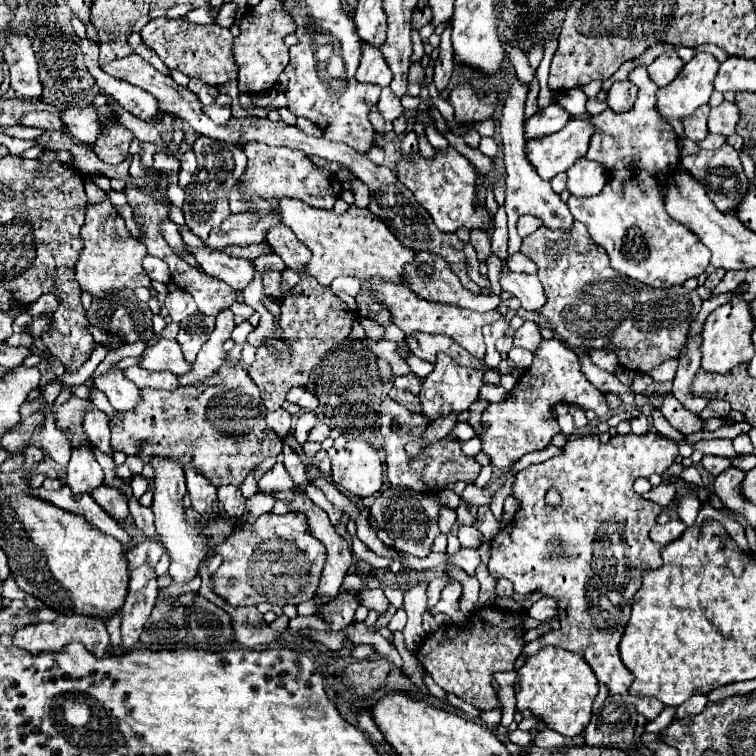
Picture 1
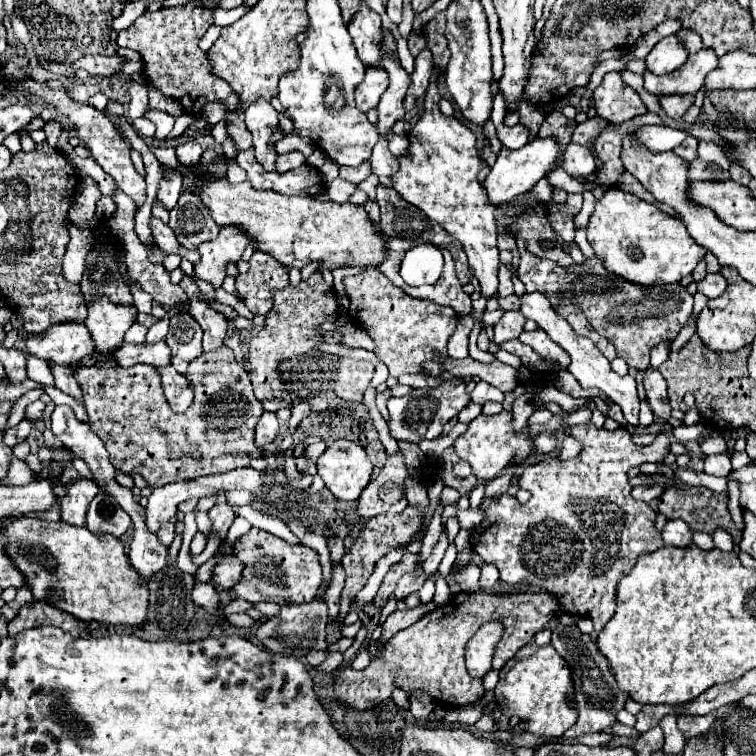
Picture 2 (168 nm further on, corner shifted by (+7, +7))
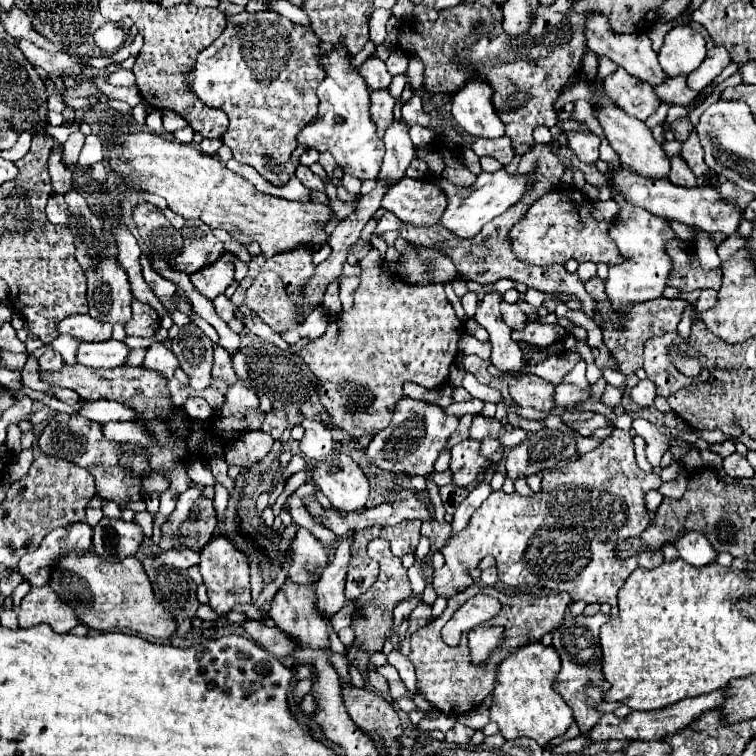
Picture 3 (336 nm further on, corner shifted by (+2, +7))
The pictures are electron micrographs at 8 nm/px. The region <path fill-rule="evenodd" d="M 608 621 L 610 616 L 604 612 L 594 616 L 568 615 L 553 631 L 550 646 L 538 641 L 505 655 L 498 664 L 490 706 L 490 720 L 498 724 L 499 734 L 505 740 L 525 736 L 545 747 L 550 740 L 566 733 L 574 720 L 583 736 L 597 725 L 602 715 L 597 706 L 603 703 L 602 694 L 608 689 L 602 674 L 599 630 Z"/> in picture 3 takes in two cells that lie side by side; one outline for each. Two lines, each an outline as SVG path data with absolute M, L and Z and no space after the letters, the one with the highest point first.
M598 612L594 616L582 614L571 617L568 615L563 619L561 626L553 631L554 637L551 645L558 651L561 662L561 668L552 684L553 690L556 690L570 706L575 722L583 736L594 725L597 725L601 718L602 714L597 711L597 706L603 703L602 694L608 689L608 683L602 674L602 647L599 641L600 627L608 621L610 621L610 616L604 612Z
M541 641L524 644L499 662L491 691L490 720L498 724L499 734L505 740L525 736L545 747L550 740L562 736L570 728L575 720L574 713L552 686L560 668L558 651Z

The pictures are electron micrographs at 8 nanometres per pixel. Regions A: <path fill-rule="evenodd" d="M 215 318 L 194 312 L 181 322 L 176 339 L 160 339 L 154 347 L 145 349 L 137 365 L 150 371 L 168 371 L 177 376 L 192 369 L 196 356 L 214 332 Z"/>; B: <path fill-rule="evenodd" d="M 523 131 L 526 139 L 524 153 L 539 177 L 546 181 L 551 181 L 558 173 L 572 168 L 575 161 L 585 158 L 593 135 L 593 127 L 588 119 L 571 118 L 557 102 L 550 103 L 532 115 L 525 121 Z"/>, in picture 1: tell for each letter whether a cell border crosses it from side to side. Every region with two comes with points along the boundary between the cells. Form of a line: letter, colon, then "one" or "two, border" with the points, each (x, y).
A: two, border (175, 339), (181, 348), (182, 355), (191, 364)
B: two, border (570, 117), (555, 132), (531, 138), (526, 142)

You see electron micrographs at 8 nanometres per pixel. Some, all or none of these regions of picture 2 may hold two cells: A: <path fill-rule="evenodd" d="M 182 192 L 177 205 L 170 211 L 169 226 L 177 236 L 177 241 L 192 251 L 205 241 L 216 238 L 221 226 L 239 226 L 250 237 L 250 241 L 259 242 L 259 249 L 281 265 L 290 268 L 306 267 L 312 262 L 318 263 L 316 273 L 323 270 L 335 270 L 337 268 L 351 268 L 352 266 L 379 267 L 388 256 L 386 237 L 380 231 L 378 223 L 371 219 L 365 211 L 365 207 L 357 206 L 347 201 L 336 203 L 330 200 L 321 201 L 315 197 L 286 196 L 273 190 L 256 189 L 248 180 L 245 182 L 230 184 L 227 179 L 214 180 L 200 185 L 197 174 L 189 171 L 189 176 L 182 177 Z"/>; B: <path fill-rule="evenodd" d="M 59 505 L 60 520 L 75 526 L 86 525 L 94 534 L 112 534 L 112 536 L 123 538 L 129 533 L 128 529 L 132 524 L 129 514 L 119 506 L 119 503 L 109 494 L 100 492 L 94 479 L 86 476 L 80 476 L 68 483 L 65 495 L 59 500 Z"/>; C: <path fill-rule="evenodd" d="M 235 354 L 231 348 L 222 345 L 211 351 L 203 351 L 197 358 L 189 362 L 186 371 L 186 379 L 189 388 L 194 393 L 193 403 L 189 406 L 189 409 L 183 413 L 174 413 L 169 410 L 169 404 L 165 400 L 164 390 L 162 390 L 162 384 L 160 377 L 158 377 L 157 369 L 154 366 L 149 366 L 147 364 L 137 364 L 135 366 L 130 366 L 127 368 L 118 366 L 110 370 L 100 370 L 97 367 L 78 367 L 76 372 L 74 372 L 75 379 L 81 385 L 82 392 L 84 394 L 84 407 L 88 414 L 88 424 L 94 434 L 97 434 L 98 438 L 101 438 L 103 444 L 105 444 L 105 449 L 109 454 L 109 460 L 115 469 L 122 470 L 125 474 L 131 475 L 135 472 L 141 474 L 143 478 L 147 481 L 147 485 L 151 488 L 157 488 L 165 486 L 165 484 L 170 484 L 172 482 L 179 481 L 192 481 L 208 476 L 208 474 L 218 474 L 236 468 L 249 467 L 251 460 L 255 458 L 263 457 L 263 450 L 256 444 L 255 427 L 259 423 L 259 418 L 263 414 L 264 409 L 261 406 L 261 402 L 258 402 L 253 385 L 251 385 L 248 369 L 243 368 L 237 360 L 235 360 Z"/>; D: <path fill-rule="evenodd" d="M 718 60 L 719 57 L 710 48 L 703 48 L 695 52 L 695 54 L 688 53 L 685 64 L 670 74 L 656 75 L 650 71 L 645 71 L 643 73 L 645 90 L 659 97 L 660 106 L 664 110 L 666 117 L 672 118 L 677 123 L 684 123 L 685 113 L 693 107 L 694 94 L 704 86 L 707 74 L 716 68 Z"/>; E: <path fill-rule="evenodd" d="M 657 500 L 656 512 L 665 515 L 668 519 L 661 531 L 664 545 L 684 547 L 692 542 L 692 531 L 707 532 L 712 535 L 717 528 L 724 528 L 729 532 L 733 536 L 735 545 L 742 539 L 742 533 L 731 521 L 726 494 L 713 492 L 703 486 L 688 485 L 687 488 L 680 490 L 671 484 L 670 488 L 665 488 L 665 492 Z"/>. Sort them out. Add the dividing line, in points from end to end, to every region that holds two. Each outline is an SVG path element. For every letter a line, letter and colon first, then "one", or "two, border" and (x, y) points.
A: two, border (182, 191), (193, 190), (208, 209), (210, 216), (220, 226)
B: two, border (100, 493), (88, 504), (85, 512), (86, 524)
C: one
D: two, border (693, 95), (689, 93), (683, 95), (668, 94), (659, 97)
E: two, border (668, 519), (680, 518), (691, 531)

